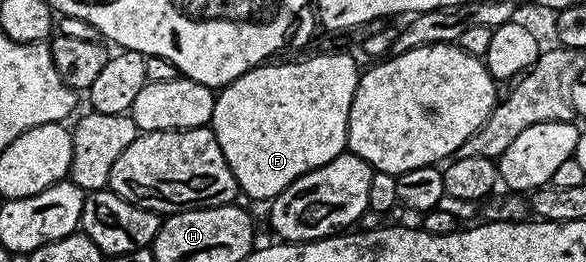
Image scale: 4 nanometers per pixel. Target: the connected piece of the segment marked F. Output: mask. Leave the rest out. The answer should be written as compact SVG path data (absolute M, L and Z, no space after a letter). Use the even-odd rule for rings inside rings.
M314 55L311 57L311 59L302 59L299 61L299 63L274 63L278 61L270 61L267 62L265 65L259 65L256 67L253 67L251 71L248 73L244 73L237 79L236 81L232 81L227 85L227 87L221 88L217 92L216 98L214 100L214 108L212 109L212 117L209 121L209 128L211 131L214 132L214 136L216 137L216 141L220 145L220 149L224 153L224 157L228 161L228 165L232 169L232 173L236 177L236 181L238 182L238 189L239 192L243 196L245 195L251 195L254 199L263 199L263 201L269 201L272 199L275 199L276 196L281 193L281 191L284 190L288 185L292 185L292 181L296 181L298 178L300 178L301 175L304 173L308 173L309 171L314 171L317 169L317 167L322 167L327 163L328 161L332 161L336 158L336 156L343 154L347 150L346 146L346 130L348 129L348 117L350 116L350 110L352 109L352 97L356 93L356 89L358 88L358 76L360 74L360 67L357 67L356 64L354 64L354 59L350 55Z

